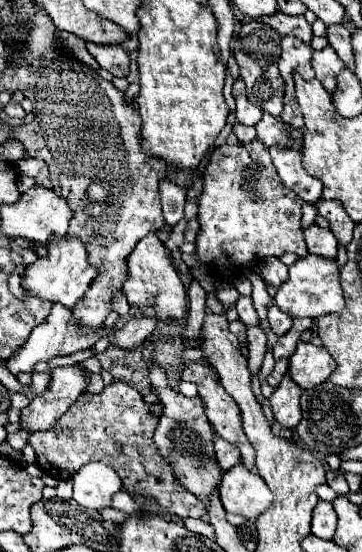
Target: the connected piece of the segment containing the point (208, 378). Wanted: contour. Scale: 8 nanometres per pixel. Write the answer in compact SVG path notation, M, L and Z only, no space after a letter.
M194 362L194 364L188 364L184 370L182 370L182 380L190 380L190 382L196 382L198 384L198 392L200 392L200 398L204 402L204 410L206 410L206 416L214 428L214 432L218 436L222 436L224 440L232 442L238 446L240 454L242 454L242 462L246 468L254 470L254 448L252 444L248 442L246 434L242 432L242 426L240 426L240 410L236 406L236 402L224 392L224 388L220 386L218 382L218 376L216 376L216 370L208 364L200 364L200 362Z

